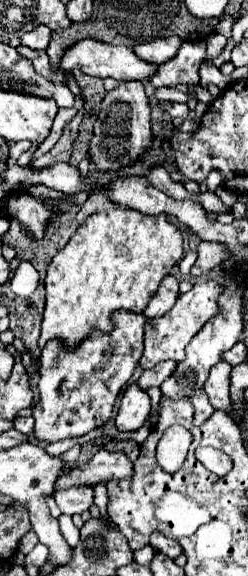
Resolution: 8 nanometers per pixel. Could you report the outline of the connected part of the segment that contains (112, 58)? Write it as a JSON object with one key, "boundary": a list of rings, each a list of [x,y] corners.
{"boundary":[[[80,40],[78,44],[74,44],[72,48],[66,50],[64,58],[62,58],[62,64],[60,64],[66,72],[72,72],[72,70],[82,70],[84,74],[88,76],[98,76],[98,78],[116,78],[120,82],[124,80],[140,80],[140,82],[148,82],[158,66],[156,64],[150,64],[150,62],[144,62],[140,60],[132,50],[128,48],[120,48],[120,46],[112,46],[112,44],[104,44],[104,42],[98,42],[98,40]]]}

